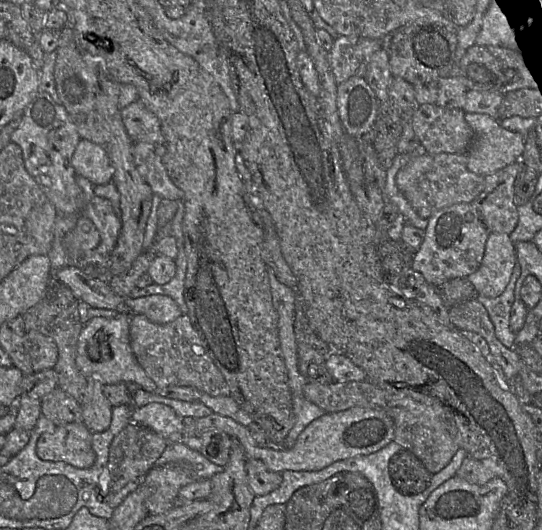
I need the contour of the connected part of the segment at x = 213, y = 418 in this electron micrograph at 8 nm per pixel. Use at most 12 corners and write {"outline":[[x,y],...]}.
{"outline":[[364,407],[323,414],[293,447],[260,447],[218,413],[198,433],[227,433],[269,470],[318,471],[394,440],[392,418]]}

